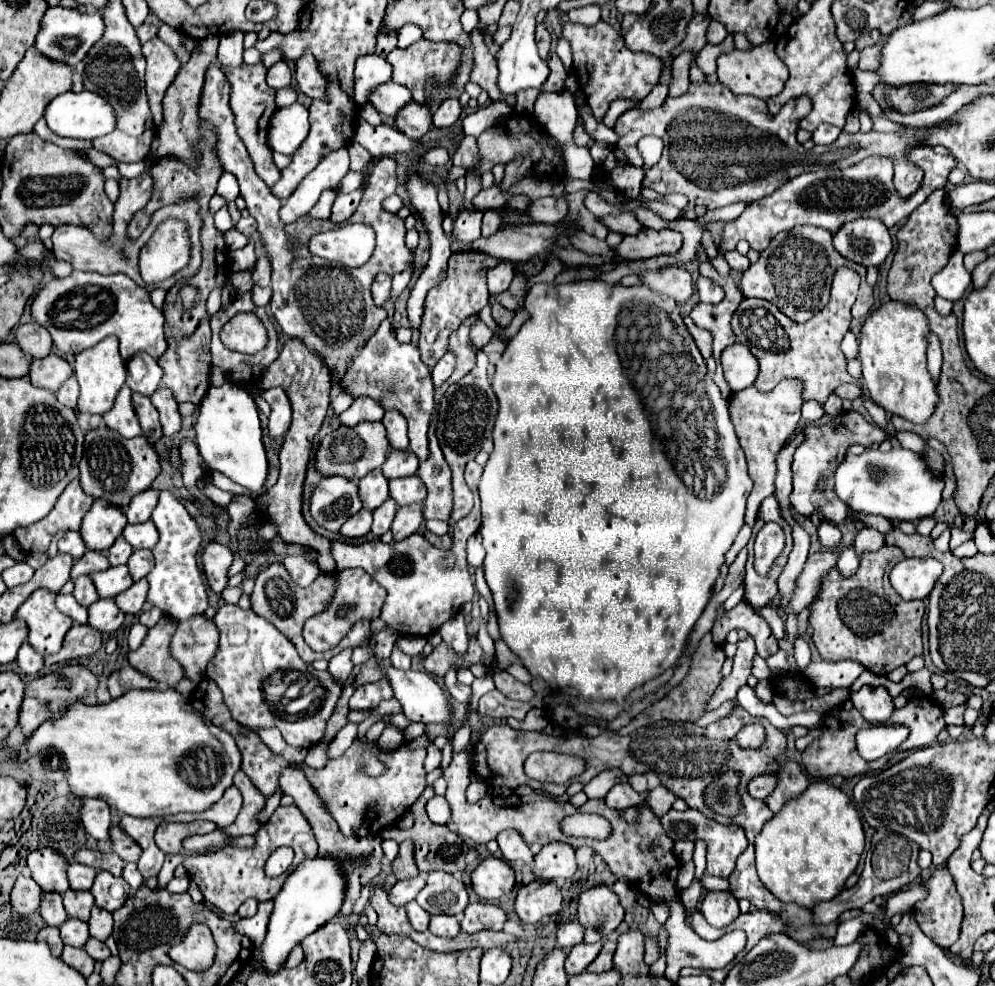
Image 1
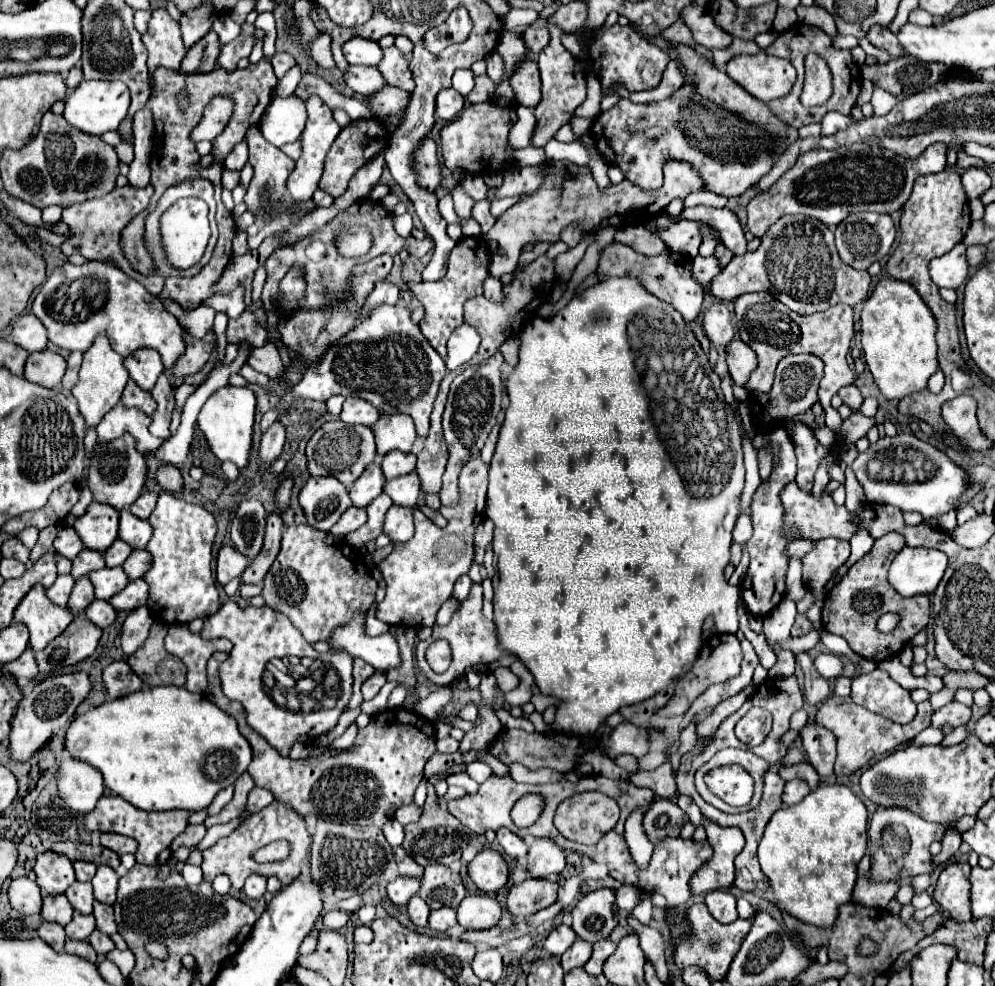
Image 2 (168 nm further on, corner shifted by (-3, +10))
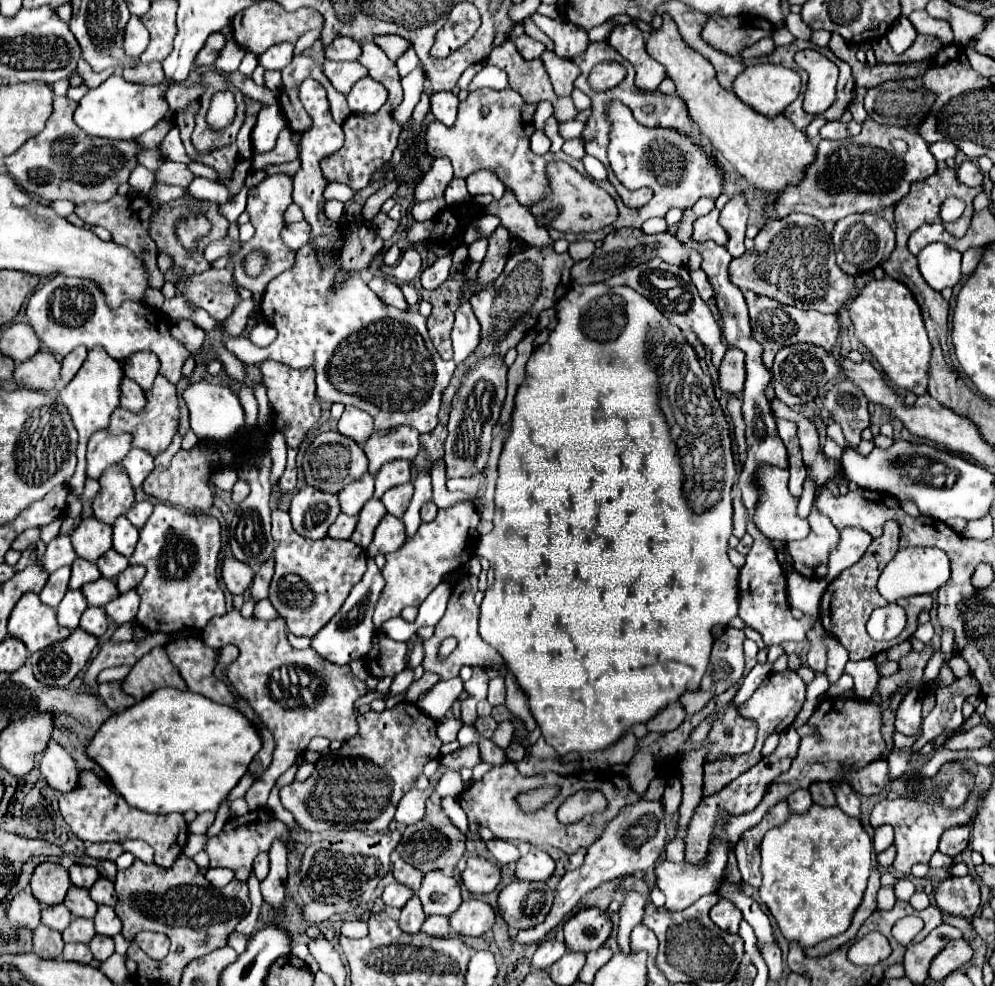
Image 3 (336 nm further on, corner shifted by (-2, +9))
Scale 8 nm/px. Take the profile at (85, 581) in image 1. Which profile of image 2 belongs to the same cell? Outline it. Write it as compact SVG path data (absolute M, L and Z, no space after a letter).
M82 576L80 580L76 580L74 590L70 594L68 600L68 610L74 610L74 614L80 614L82 610L86 610L86 606L94 600L94 586L90 584L88 576Z

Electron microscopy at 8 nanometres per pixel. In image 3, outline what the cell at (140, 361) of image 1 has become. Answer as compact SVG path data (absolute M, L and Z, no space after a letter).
M139 351L125 359L123 369L125 369L125 375L131 377L143 391L149 391L159 371L159 359L153 353Z

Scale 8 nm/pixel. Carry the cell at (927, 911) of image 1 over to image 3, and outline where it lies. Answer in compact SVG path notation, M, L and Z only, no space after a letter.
M973 875L947 877L937 885L935 901L943 913L971 919L979 907L979 885Z

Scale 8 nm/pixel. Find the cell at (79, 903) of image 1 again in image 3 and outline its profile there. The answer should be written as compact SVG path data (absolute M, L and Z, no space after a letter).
M75 885L69 887L69 893L67 893L67 897L65 897L63 903L67 905L67 909L75 917L93 917L95 911L97 911L97 905L93 903L93 899L89 895L89 889L75 887Z

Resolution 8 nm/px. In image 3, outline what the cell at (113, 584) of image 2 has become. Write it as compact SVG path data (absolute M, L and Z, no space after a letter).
M101 577L101 579L93 581L93 583L87 583L81 591L87 597L89 605L99 605L99 607L103 607L105 603L109 603L111 599L115 599L119 595L115 581L105 579L105 577Z

